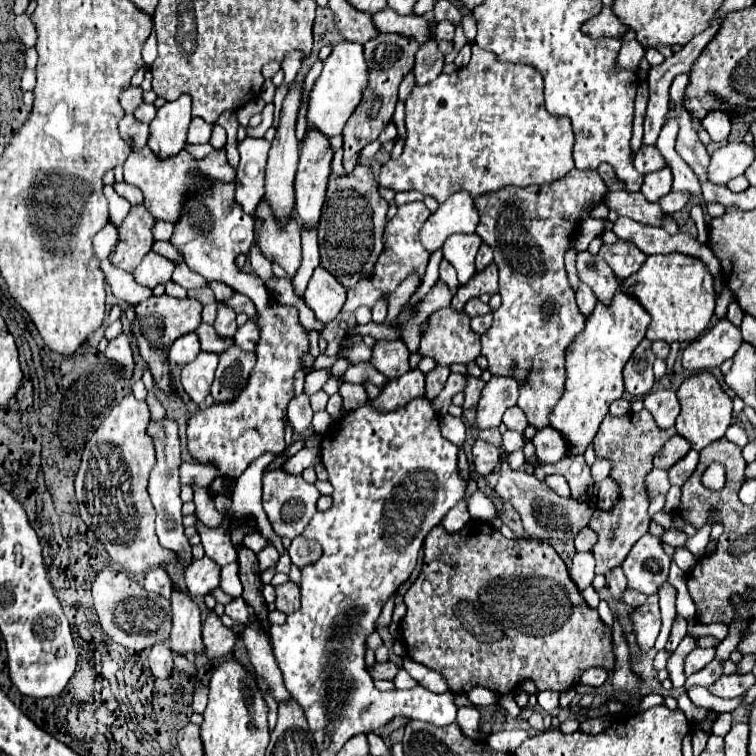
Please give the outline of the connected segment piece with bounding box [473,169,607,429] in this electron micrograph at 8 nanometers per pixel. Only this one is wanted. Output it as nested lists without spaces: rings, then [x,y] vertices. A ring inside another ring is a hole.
[[[571,169],[563,179],[545,185],[529,185],[529,187],[503,187],[501,191],[493,191],[493,195],[481,195],[475,199],[475,207],[479,211],[477,235],[493,247],[495,265],[499,267],[499,293],[503,297],[503,305],[493,313],[493,325],[487,333],[481,335],[483,355],[489,361],[489,371],[501,375],[513,375],[521,385],[521,405],[529,423],[537,429],[549,425],[549,413],[555,403],[561,399],[565,391],[565,353],[567,347],[575,341],[575,337],[583,331],[585,319],[577,309],[575,293],[569,287],[565,273],[565,251],[569,245],[569,235],[577,233],[577,223],[581,221],[583,211],[595,209],[607,195],[607,187],[597,171],[579,171]],[[545,303],[553,305],[553,313],[549,319],[543,319]],[[517,361],[517,369],[511,369],[511,363]]]

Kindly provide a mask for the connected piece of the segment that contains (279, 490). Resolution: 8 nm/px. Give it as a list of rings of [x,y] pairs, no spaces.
[[[283,467],[263,473],[263,511],[267,513],[267,519],[279,537],[295,539],[297,535],[303,533],[303,529],[307,527],[307,523],[311,521],[311,517],[317,511],[315,505],[317,505],[319,495],[321,493],[317,491],[315,485],[305,483],[305,479],[301,475],[285,473]]]

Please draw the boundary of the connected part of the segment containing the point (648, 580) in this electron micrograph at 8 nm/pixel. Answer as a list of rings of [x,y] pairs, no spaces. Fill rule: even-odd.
[[[643,535],[623,561],[623,571],[627,575],[629,589],[641,591],[645,595],[657,593],[657,587],[669,577],[671,559],[661,547],[661,539],[653,535]]]

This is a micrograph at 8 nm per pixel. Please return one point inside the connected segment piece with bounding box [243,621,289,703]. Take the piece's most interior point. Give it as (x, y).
(256, 640)

